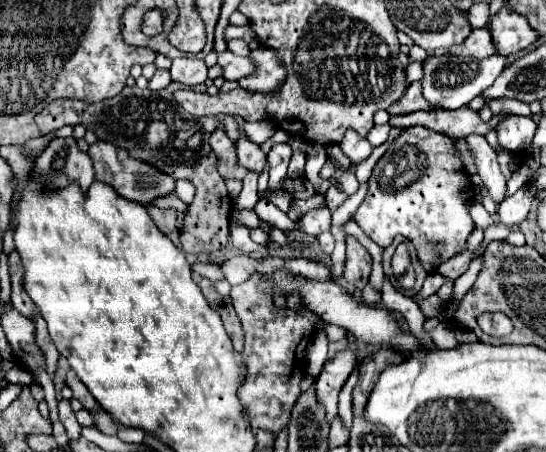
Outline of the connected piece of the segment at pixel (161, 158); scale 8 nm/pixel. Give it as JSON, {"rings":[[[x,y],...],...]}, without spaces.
{"rings":[[[171,83],[161,91],[139,89],[139,87],[125,87],[117,97],[107,101],[99,101],[95,105],[87,105],[83,101],[71,99],[57,99],[51,101],[41,115],[37,113],[35,121],[41,133],[49,133],[53,129],[61,129],[63,125],[83,125],[85,129],[93,129],[99,139],[111,141],[117,147],[127,149],[133,157],[139,157],[163,173],[175,179],[191,179],[195,185],[196,194],[185,213],[185,223],[181,229],[181,245],[187,255],[199,253],[213,253],[227,245],[229,239],[229,213],[231,213],[231,199],[227,197],[225,181],[217,171],[217,155],[209,147],[209,135],[217,125],[191,125],[191,115],[181,109],[175,101],[173,93],[179,89],[193,89],[205,91],[205,85],[179,85]]]}

